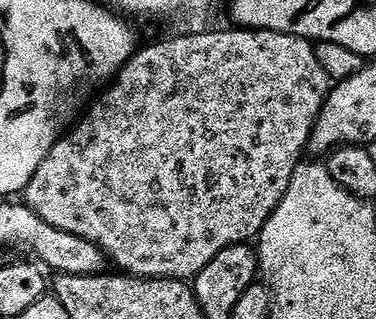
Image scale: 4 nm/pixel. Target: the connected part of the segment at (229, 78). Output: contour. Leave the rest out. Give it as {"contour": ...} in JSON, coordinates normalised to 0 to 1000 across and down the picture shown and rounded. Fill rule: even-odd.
{"contour":[[[553,91],[535,100],[532,110],[503,110],[495,103],[468,107],[468,122],[434,122],[426,135],[402,135],[372,144],[359,163],[359,176],[332,201],[306,238],[301,257],[239,326],[237,345],[170,420],[168,433],[154,436],[141,455],[141,467],[130,480],[130,492],[120,492],[120,505],[109,505],[109,530],[98,530],[98,542],[88,542],[88,567],[77,567],[66,602],[66,633],[72,646],[85,649],[98,671],[112,680],[130,705],[141,705],[152,718],[162,718],[173,730],[194,730],[194,743],[215,743],[226,755],[247,755],[247,768],[258,768],[279,790],[287,815],[298,828],[306,824],[319,853],[383,875],[481,875],[489,881],[516,878],[524,856],[535,856],[535,843],[545,843],[545,831],[556,831],[556,818],[566,818],[566,806],[577,806],[577,793],[588,793],[588,781],[609,781],[633,762],[668,762],[699,721],[702,705],[715,693],[723,668],[747,643],[747,630],[758,618],[758,605],[769,592],[769,580],[785,552],[785,533],[809,508],[811,476],[819,470],[827,445],[827,420],[838,401],[843,367],[854,354],[854,342],[870,313],[870,295],[880,288],[886,251],[875,241],[875,229],[864,229],[864,216],[854,204],[854,191],[843,185],[838,163],[838,135],[824,122],[803,122],[787,110],[769,103],[737,103],[734,97],[670,97],[665,91],[612,91],[614,97],[572,97],[574,91]]]}

